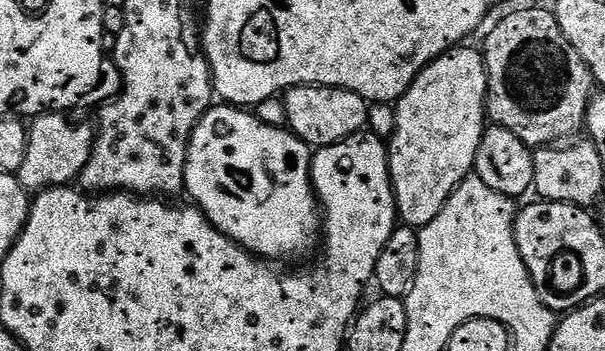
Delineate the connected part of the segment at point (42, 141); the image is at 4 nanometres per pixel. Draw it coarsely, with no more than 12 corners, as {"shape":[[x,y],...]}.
{"shape":[[64,114],[28,124],[16,174],[26,193],[72,184],[93,152],[94,128]]}

